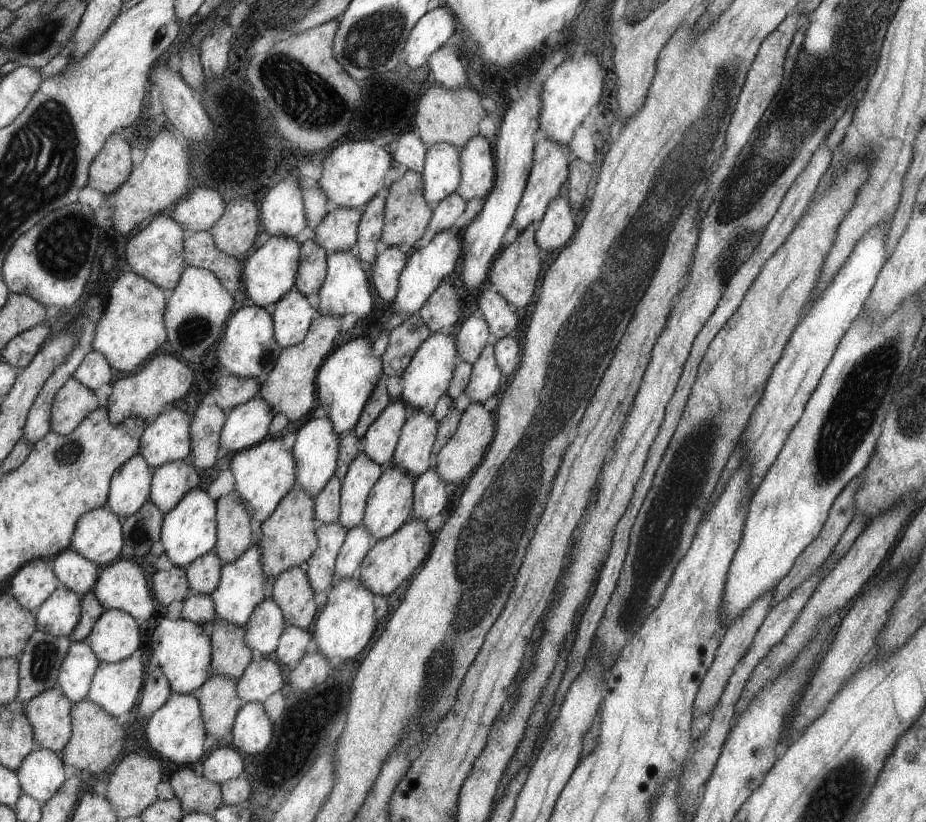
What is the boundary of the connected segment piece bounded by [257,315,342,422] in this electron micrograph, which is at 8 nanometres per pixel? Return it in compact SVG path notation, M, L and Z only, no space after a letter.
M322 315L310 325L309 334L300 345L286 347L281 350L273 372L268 374L266 380L259 388L258 397L264 399L274 410L284 413L291 422L304 418L312 412L316 404L316 385L318 368L325 362L324 358L334 350L334 340L340 332L342 317Z

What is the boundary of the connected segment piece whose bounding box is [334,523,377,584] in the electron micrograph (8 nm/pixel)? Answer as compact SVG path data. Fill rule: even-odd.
M364 523L348 530L337 558L334 584L337 584L339 580L358 576L361 573L362 560L376 541Z

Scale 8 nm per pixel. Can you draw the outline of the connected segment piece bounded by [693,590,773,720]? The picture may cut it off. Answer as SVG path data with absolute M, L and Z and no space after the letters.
M773 590L769 591L763 595L758 601L753 603L753 606L740 618L733 623L733 625L725 630L725 635L721 640L721 644L718 645L717 652L715 654L713 664L710 665L709 672L705 674L704 680L701 682L700 692L697 694L697 698L693 704L693 718L694 720L700 719L706 715L712 714L713 710L718 706L718 701L730 680L730 676L734 674L736 666L739 662L746 656L756 633L766 616L768 616L768 611L772 608Z

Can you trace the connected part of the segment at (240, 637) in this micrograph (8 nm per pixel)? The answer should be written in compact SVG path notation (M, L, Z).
M220 619L214 622L212 634L211 666L214 674L239 679L256 657L247 643L245 628Z

